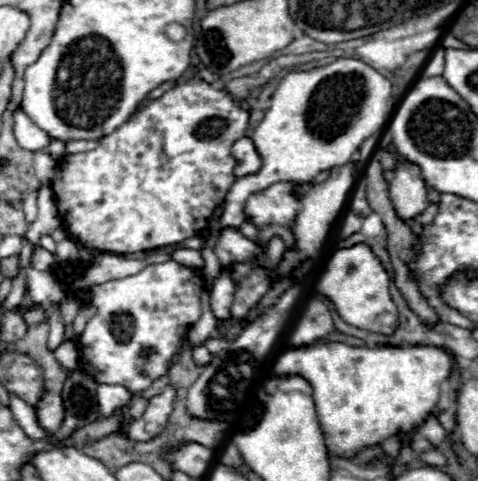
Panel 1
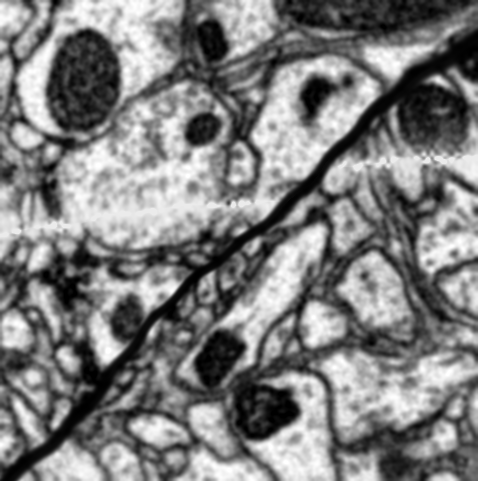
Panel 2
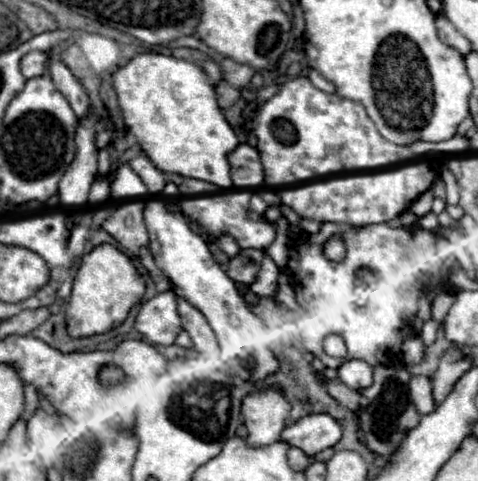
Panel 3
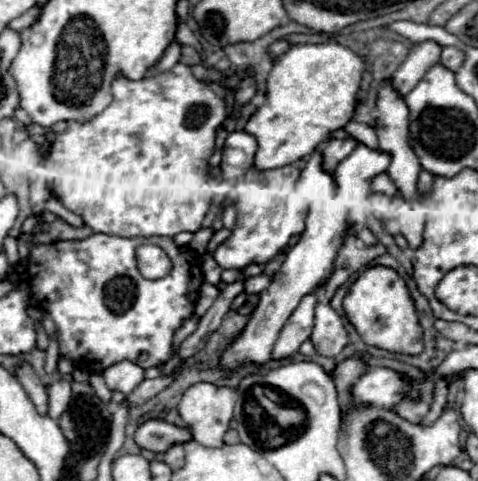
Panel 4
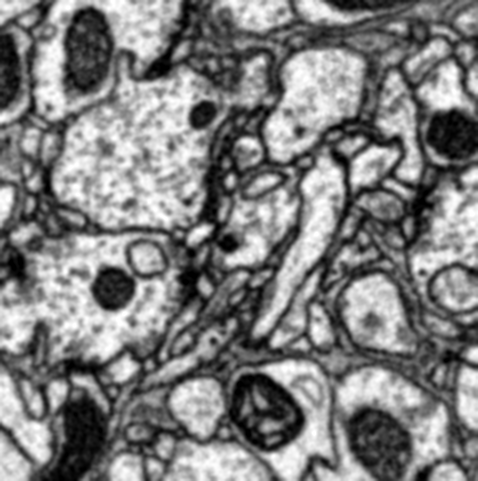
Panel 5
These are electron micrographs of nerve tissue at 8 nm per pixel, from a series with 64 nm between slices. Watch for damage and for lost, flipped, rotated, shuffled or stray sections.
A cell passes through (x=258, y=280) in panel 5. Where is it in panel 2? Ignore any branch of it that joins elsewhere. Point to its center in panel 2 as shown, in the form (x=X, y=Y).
(x=232, y=265)

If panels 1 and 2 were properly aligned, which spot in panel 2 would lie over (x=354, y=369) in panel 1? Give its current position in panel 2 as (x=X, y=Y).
(x=371, y=373)

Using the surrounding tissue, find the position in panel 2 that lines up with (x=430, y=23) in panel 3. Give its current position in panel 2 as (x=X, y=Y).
(x=55, y=15)

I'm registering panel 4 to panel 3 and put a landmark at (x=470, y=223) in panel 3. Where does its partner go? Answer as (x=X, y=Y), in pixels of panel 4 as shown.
(x=19, y=236)

